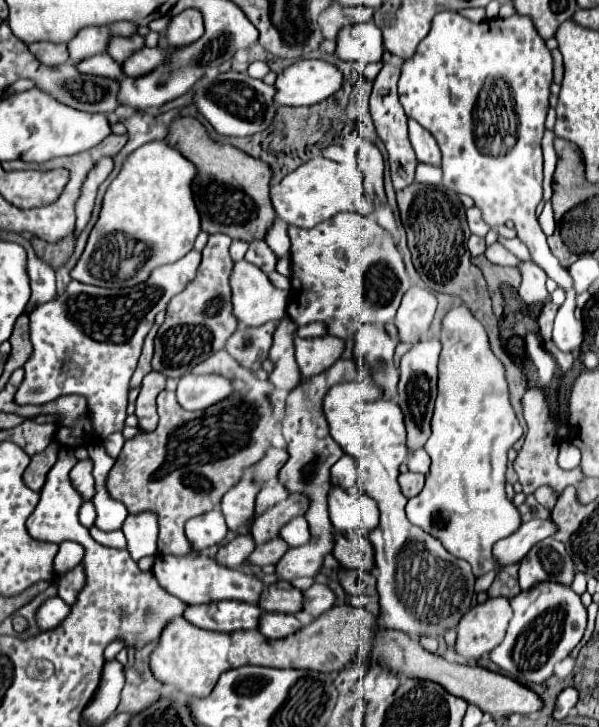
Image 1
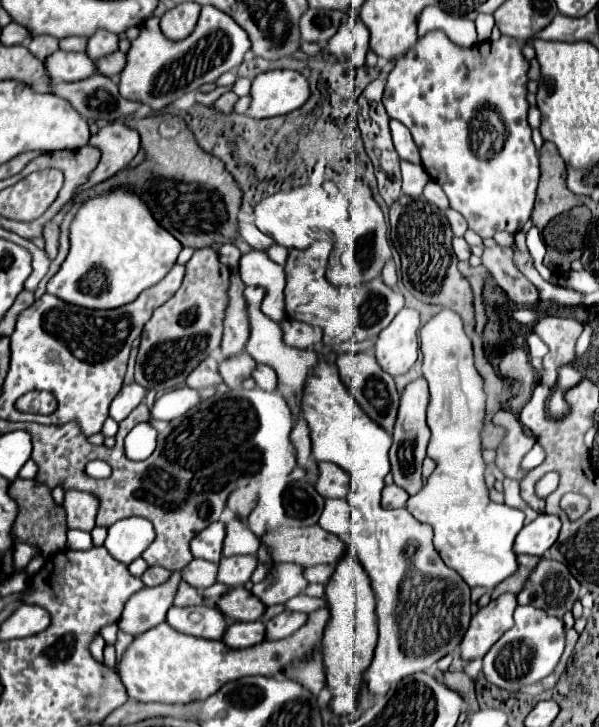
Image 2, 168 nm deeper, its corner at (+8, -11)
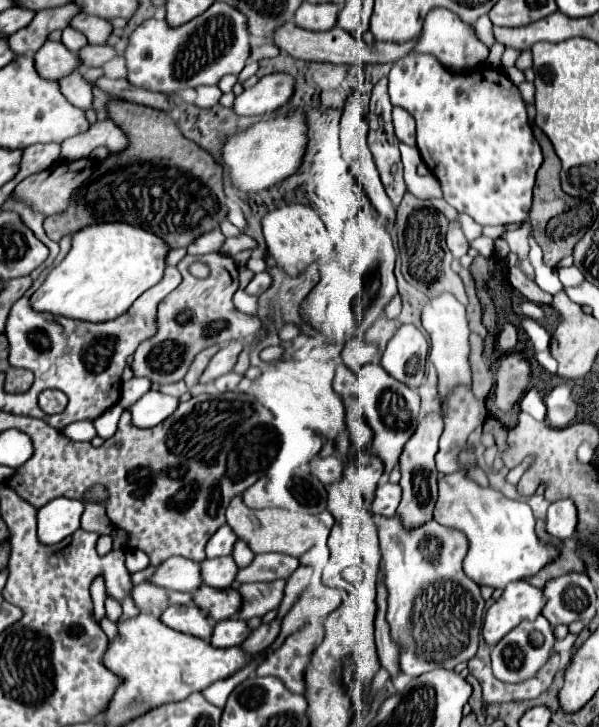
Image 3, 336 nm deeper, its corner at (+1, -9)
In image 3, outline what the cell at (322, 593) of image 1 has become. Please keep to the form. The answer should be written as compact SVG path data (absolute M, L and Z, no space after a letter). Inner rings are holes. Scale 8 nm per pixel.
M273 620L269 624L261 624L251 638L247 638L247 644L241 644L243 650L247 650L249 654L257 654L261 650L265 650L267 646L271 646L275 642L275 638L281 632L281 620Z

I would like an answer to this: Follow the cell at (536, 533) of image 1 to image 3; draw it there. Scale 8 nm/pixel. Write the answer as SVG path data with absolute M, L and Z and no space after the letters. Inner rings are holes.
M557 500L547 510L545 530L559 540L567 540L575 534L575 522L577 522L577 514L575 514L573 502L571 500Z

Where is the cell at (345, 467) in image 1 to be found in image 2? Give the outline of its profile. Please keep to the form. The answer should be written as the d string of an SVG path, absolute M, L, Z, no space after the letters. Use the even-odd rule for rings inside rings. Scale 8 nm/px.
M320 462L320 476L316 478L314 488L324 498L346 498L348 496L348 474L332 464L332 462Z

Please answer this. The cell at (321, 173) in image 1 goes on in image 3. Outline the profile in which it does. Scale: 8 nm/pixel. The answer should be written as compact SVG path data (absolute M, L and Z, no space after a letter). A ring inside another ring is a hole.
M285 204L267 212L263 216L263 236L267 242L267 250L275 258L277 266L281 266L291 276L303 272L311 262L317 262L333 248L323 220L315 212L315 208L305 204Z

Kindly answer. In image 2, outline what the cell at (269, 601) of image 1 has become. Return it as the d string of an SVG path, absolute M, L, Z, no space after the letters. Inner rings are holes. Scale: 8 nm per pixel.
M238 586L232 588L230 592L222 594L220 600L216 602L216 608L224 612L224 616L230 622L250 622L250 620L260 620L266 606L256 600L246 588Z

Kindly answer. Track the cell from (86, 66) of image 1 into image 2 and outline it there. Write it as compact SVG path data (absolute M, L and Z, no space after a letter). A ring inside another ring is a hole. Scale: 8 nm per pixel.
M56 50L48 60L44 60L44 66L48 76L60 82L78 82L96 72L94 62L84 52Z

